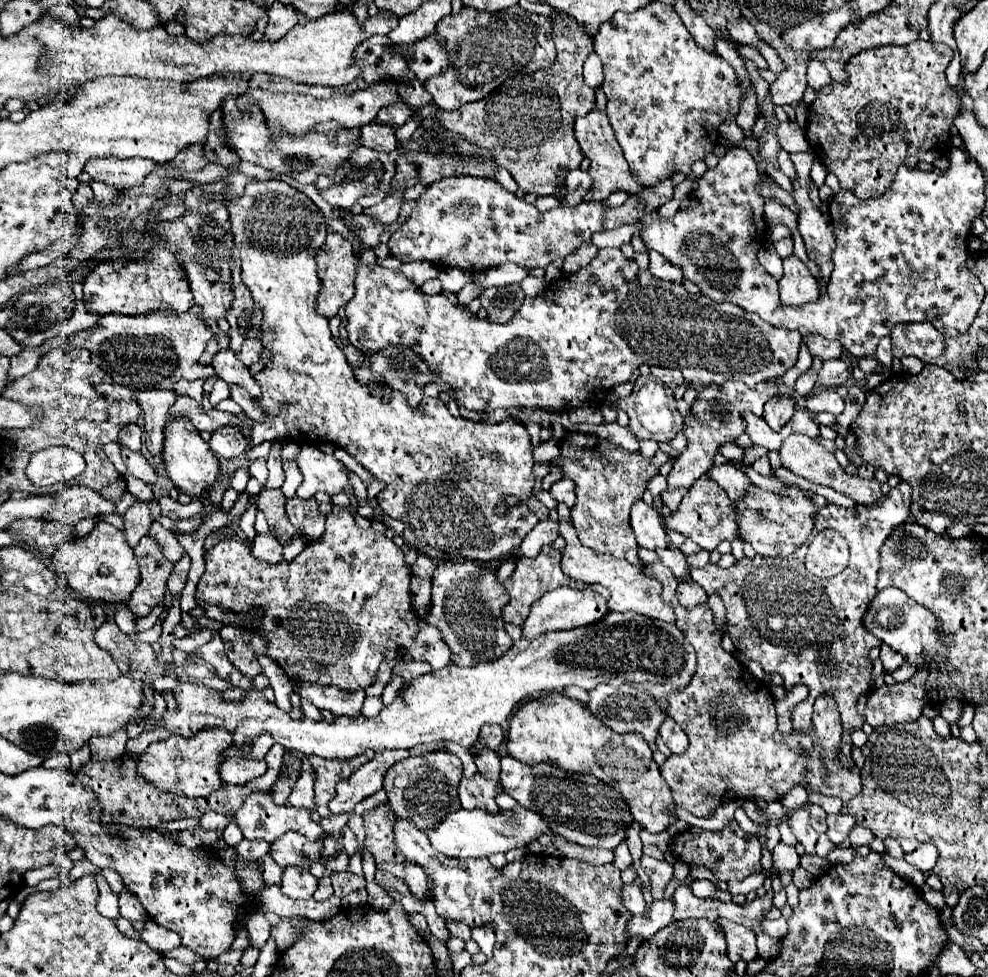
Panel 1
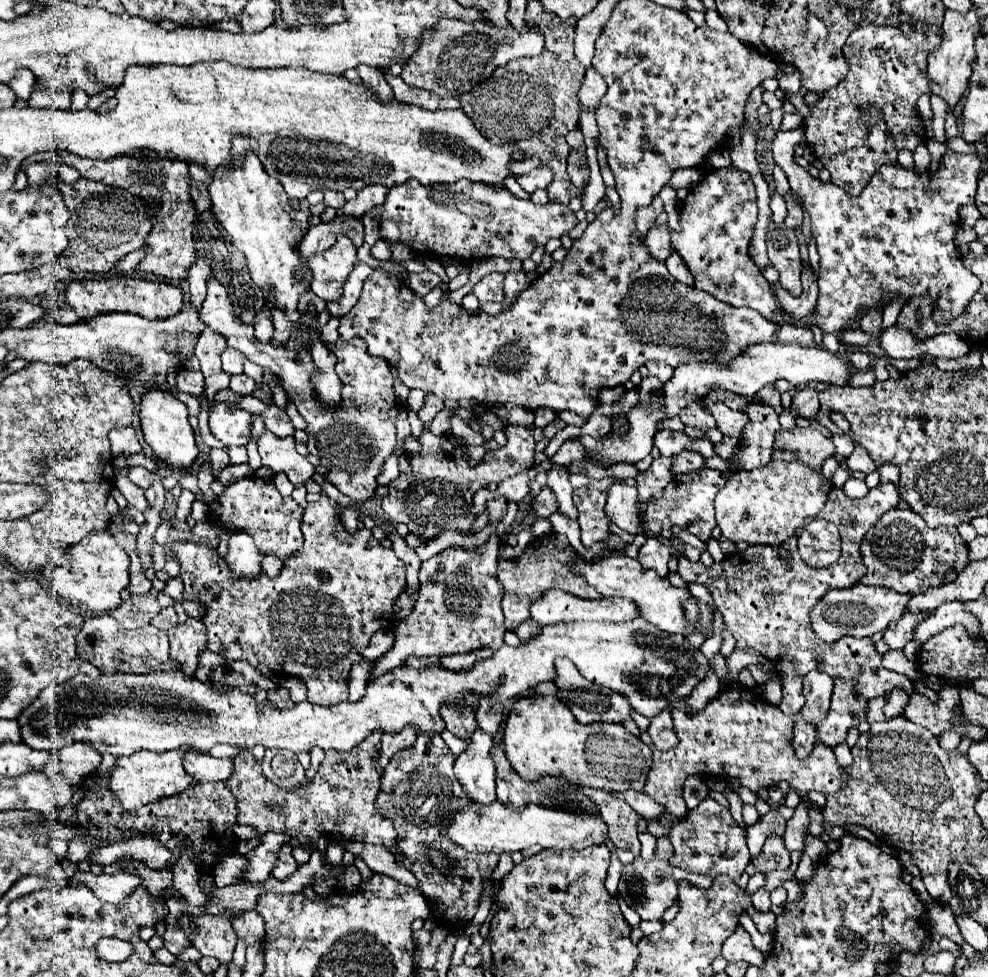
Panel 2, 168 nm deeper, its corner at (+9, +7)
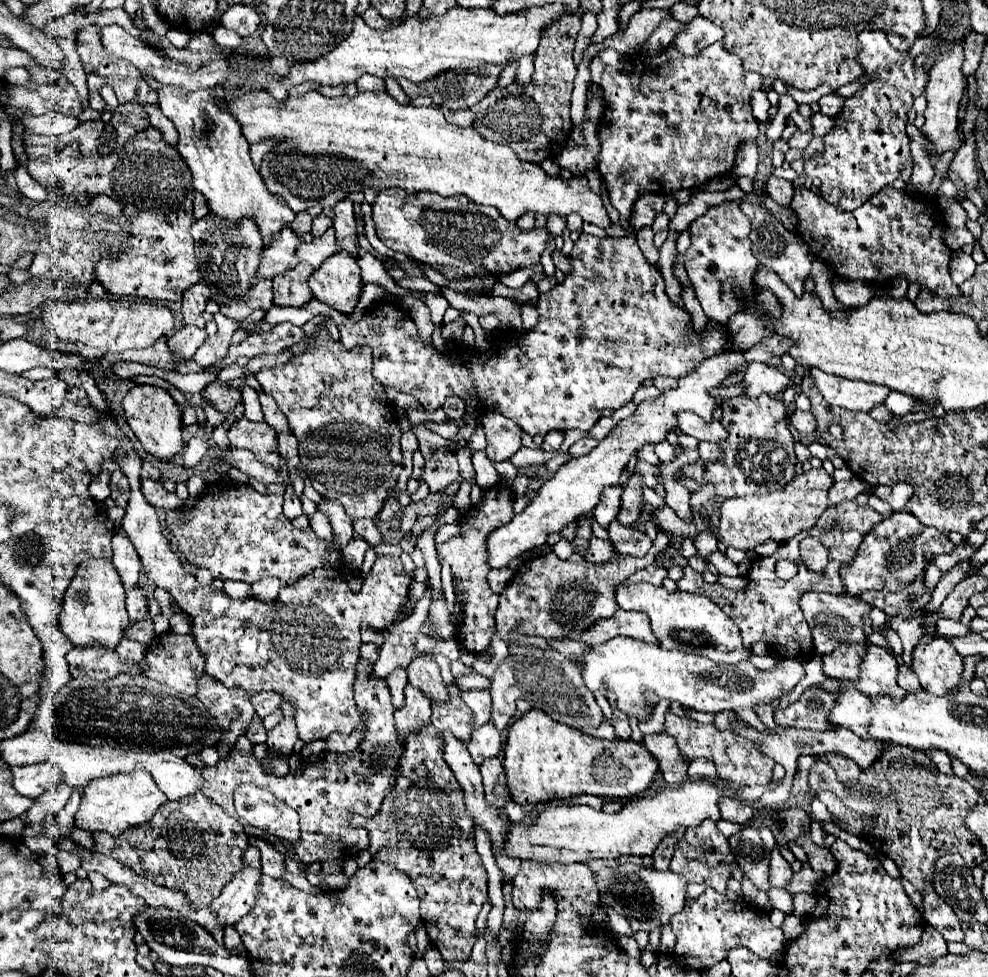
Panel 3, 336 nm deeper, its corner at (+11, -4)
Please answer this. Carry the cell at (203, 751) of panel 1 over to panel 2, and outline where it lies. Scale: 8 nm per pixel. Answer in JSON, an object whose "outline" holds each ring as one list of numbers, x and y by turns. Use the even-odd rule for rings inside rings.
{"outline":[[181,747,177,751,165,751,165,753,139,751,129,757,119,757,113,767,113,773,111,773,111,789,121,799,123,809,137,811,141,805,147,805,161,797,169,797,169,795,185,791,193,783,193,777,189,773,185,773,185,767,183,767,185,753,187,753,187,749]]}

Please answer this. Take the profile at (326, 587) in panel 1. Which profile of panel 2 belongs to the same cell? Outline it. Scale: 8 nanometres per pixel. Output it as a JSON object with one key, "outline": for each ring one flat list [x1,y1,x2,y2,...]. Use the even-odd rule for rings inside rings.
{"outline":[[325,493,321,495,321,499,317,503,309,503,303,511,303,523,301,523,301,531,303,531,303,537,305,537,305,543,301,549,297,549,295,553,291,553,291,557,285,561,283,569,279,571,277,577,267,577,265,573,259,573,257,577,251,577,251,579,243,579,243,577,235,577,235,573,229,569,225,557,219,555,217,551,217,545,213,543,199,543,199,541,179,541,171,553,177,557,179,565,181,565,181,581,185,585,183,589,183,599,185,601,199,601,205,605,205,617,203,617,203,623,207,627,207,649,211,649,213,653,219,653,223,655,225,659,235,659,235,661,247,661,249,665,253,667,259,667,259,665,267,665,269,669,273,669,275,673,283,673,287,677,299,677,305,685,307,685,307,699,311,703,317,703,317,705,337,705,343,701,343,695,347,693,347,681,349,681,349,671,355,663,359,663,363,659,363,649,369,645,369,639,373,633,377,631,383,631,383,629,389,629,391,627,391,621,383,615,395,615,393,611,393,603,395,599,401,595,401,591,405,591,405,563,395,555,395,551,391,547,383,547,379,543,379,539,373,537,373,531,363,527,363,529,357,529,357,531,347,531,341,523,341,515,337,511,337,505,335,501,331,501]]}

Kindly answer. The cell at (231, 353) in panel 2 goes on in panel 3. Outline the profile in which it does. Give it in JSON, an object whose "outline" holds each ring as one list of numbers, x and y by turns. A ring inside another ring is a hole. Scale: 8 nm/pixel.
{"outline":[[209,384,207,388,203,388,203,394,201,394,217,412,221,414,231,414,233,408,237,406,239,402,239,390,233,390,229,388,227,384]]}

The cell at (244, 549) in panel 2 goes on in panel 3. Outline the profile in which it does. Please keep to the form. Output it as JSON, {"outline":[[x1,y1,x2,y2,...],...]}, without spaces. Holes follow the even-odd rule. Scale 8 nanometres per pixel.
{"outline":[[225,580,223,590,233,598,233,600,245,600,251,596,251,586,245,582,235,582,235,580]]}

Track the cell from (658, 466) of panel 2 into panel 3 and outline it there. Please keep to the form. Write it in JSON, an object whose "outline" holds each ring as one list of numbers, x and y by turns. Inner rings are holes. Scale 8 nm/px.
{"outline":[[633,474,627,482,627,486,623,486,623,494,621,494,621,510,617,516,617,522,623,526,631,526,633,522,637,522,639,512,643,510,643,494,641,494,641,478,637,474]]}

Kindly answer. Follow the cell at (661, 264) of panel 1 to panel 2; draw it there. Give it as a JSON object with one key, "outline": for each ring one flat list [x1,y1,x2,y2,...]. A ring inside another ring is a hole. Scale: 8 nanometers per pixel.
{"outline":[[651,227,643,243,649,247,649,255,657,261,665,261,671,255,671,245,669,245,669,227]]}

